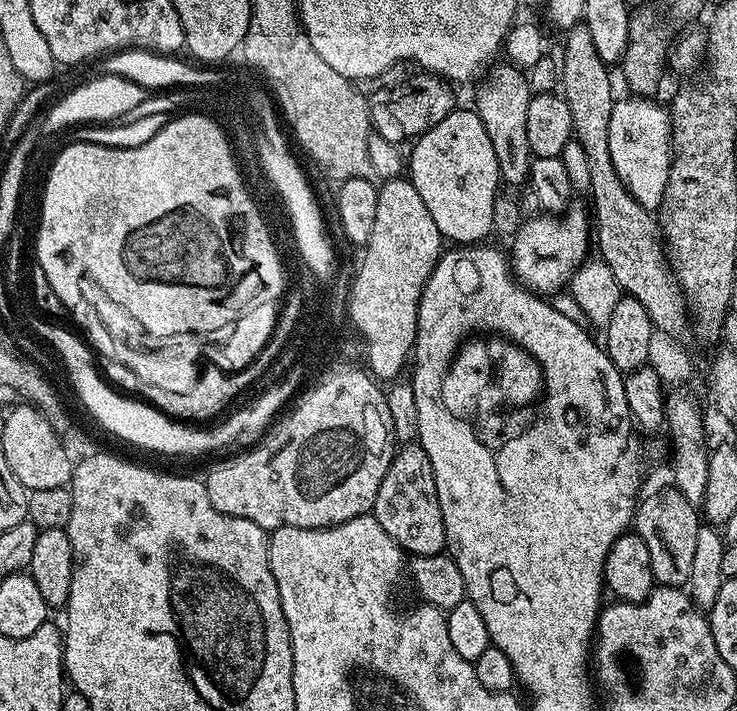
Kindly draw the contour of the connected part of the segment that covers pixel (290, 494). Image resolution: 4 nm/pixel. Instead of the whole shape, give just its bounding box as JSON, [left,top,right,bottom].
[203,366,394,530]

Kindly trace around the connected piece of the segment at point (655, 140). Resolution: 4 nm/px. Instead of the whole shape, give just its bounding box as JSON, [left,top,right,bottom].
[610,95,672,206]

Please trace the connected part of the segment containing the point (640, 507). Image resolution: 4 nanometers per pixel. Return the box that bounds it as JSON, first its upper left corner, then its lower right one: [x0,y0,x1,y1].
[634,487,702,588]

